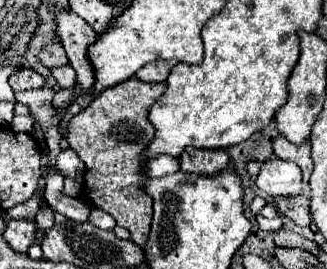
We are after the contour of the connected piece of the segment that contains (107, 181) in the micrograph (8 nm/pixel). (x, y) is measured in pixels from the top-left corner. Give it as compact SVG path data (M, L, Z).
M132 77L130 81L122 81L116 87L104 89L100 95L96 95L92 99L92 103L84 111L74 115L68 123L66 141L68 141L70 149L74 149L78 153L78 157L86 163L84 191L86 191L88 201L94 207L110 213L120 227L126 227L132 235L132 241L140 247L144 247L144 243L148 241L150 223L152 223L152 197L140 189L140 181L144 179L144 175L142 175L144 149L148 147L148 143L154 137L154 127L148 121L148 109L164 93L164 89L166 89L166 83L144 83L144 81L138 81L136 77Z

